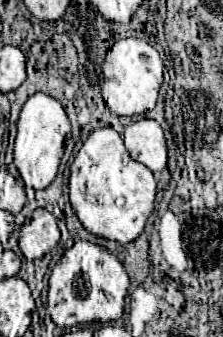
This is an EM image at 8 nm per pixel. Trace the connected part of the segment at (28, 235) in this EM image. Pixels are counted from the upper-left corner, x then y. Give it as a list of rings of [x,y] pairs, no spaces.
[[[36,208],[20,230],[20,250],[26,260],[36,260],[48,254],[60,242],[56,218],[46,208]]]

